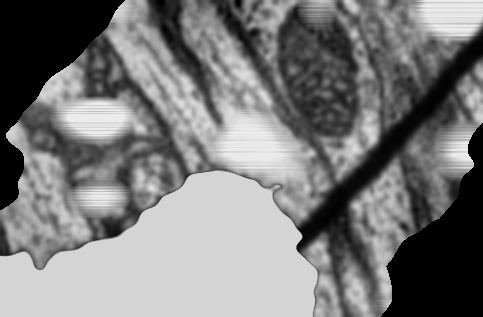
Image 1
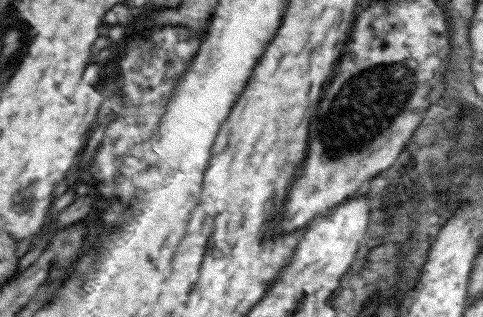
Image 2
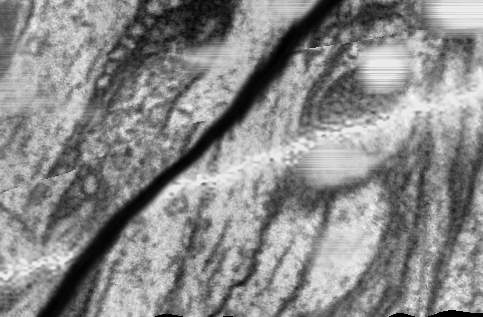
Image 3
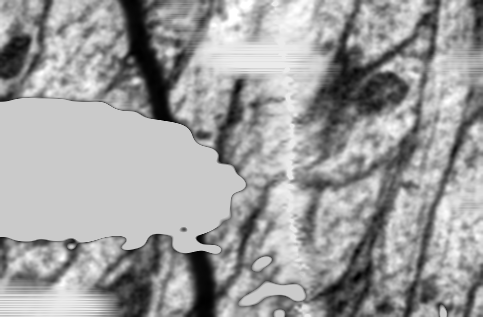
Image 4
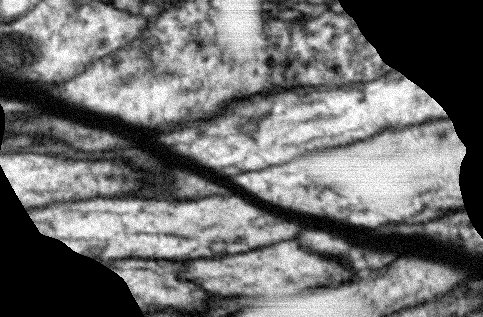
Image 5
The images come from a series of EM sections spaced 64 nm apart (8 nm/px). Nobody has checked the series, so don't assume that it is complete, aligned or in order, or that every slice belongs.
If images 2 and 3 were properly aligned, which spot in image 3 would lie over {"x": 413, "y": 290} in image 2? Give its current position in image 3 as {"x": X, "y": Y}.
{"x": 435, "y": 294}

